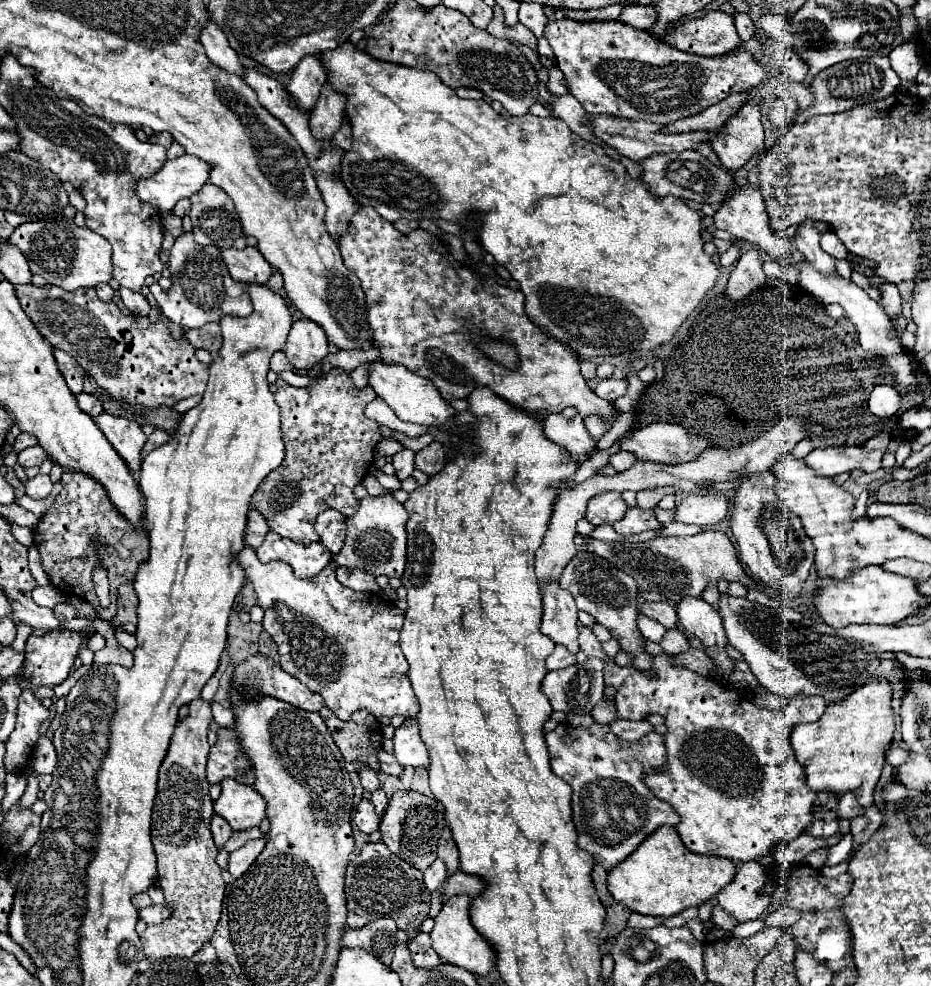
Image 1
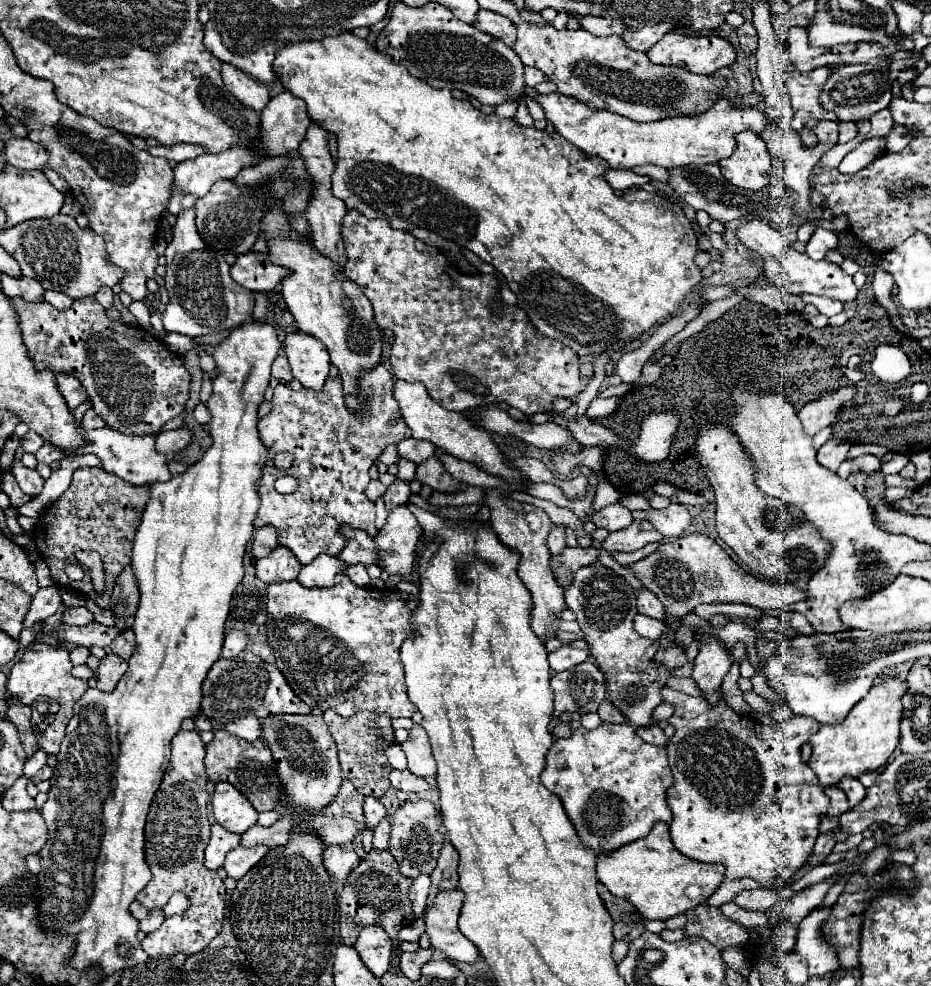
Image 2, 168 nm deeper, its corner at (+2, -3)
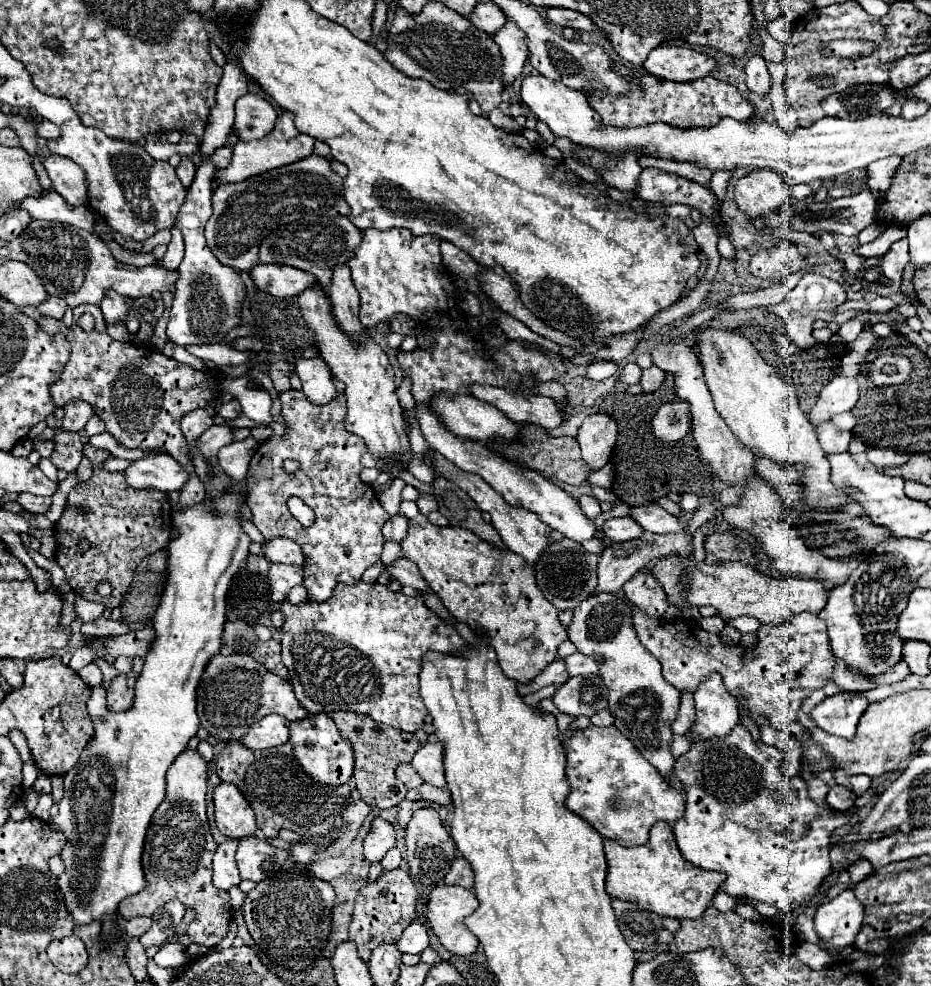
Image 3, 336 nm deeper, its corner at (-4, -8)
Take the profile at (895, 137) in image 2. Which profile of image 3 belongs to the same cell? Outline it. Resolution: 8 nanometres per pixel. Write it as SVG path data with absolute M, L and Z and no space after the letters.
M887 157L867 167L867 185L877 199L881 199L883 191L887 191L887 187L891 185L891 175L895 175L899 165L901 165L899 157Z

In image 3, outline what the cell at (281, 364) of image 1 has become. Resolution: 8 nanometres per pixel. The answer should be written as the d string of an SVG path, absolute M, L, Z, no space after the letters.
M275 361L271 367L269 367L269 377L271 377L271 381L273 381L273 387L279 391L279 393L283 393L283 391L287 391L287 389L291 389L291 385L289 385L289 363L285 363L285 361Z

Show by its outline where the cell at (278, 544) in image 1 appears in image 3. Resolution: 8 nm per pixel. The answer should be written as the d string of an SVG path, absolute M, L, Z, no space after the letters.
M271 565L269 571L269 585L271 585L271 599L275 603L283 603L291 587L303 583L303 569L293 565Z

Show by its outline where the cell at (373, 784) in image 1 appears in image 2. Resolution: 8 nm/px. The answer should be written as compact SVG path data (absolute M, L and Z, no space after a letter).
M373 796L365 798L363 810L365 810L365 828L375 828L387 816L385 806L381 804L381 800L373 798Z

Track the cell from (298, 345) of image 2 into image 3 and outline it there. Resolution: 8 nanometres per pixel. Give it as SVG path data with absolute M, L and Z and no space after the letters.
M321 357L297 359L295 369L301 379L301 391L313 405L325 405L335 399L337 389L333 385L333 375Z

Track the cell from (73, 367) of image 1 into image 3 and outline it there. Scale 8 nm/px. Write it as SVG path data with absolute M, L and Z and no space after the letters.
M71 401L65 405L65 417L63 417L63 429L65 431L83 431L89 417L93 415L89 403L85 401Z

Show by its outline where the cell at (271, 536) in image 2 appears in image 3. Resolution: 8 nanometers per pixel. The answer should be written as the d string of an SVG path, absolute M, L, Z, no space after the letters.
M283 537L271 539L267 543L263 555L273 563L289 563L289 565L297 565L297 567L305 565L303 551L291 539L283 539Z

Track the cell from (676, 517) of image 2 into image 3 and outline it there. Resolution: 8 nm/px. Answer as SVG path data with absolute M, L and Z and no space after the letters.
M647 503L647 505L639 505L639 507L631 507L629 517L635 519L649 533L663 535L663 533L673 533L673 531L685 529L685 525L679 521L679 517L669 515L657 503Z

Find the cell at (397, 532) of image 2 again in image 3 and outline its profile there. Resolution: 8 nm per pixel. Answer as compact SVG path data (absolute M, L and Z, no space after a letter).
M417 515L409 521L409 531L407 537L401 541L401 547L403 555L417 563L421 575L425 577L433 593L449 609L449 613L489 641L489 645L497 653L499 667L507 677L517 683L531 683L539 673L543 673L549 663L557 659L557 647L567 639L567 631L557 619L555 605L549 603L535 585L535 569L527 565L523 557L491 547L463 527L437 527L429 523L425 515Z

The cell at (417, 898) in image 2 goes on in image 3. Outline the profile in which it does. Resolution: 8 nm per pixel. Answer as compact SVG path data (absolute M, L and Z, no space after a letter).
M415 919L399 937L399 941L395 943L399 947L401 953L421 953L427 945L429 945L429 935L427 935L427 927Z

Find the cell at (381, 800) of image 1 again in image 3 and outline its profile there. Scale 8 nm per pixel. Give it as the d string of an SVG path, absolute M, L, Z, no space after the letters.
M395 847L393 851L389 851L389 853L385 855L385 859L381 861L381 865L383 865L385 869L397 869L397 867L401 867L401 853L399 853L399 849Z

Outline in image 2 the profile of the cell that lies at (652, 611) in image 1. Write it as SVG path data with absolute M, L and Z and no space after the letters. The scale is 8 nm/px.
M645 588L637 592L637 610L639 610L639 614L655 618L655 620L663 620L663 616L665 616L663 604L657 600L655 594L651 594Z

